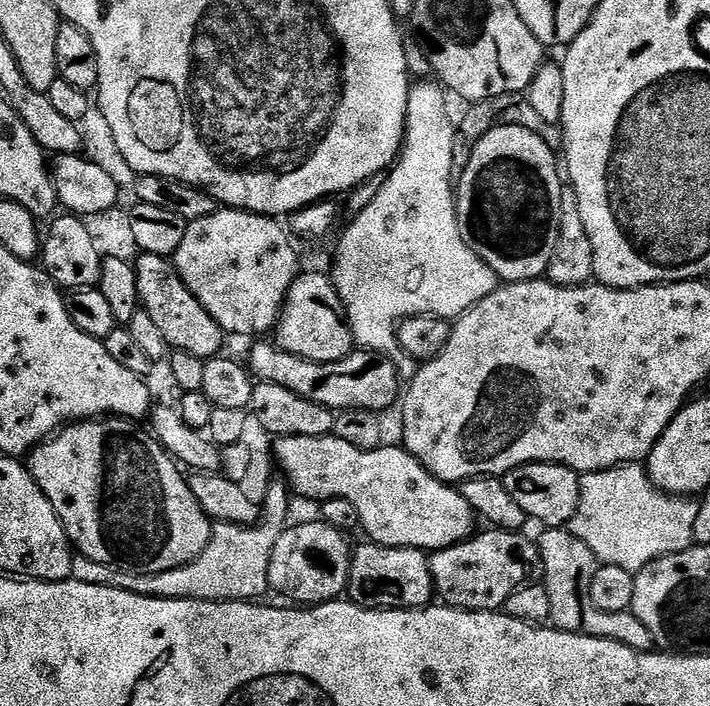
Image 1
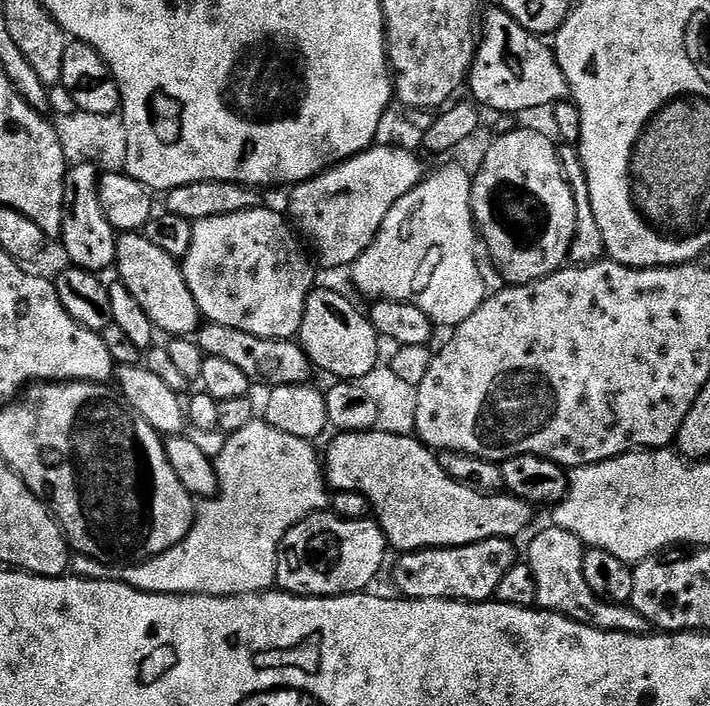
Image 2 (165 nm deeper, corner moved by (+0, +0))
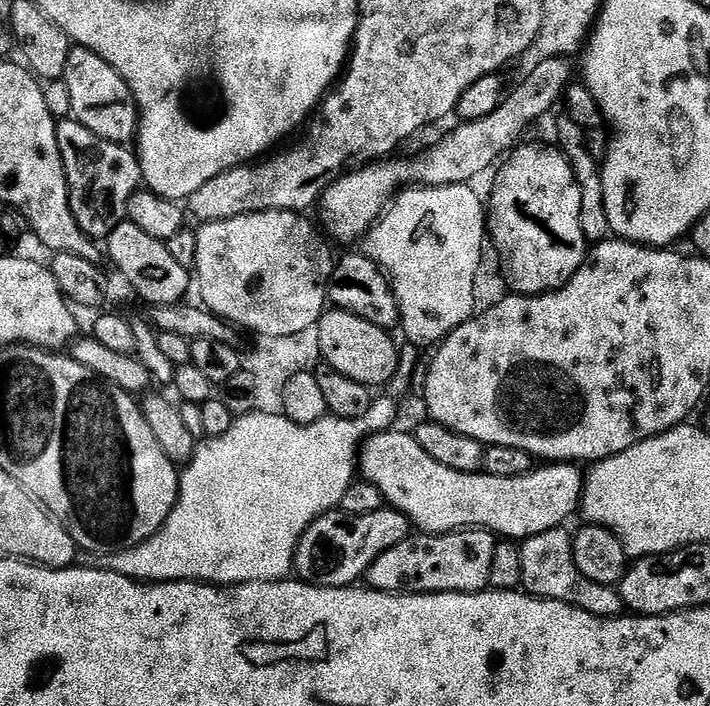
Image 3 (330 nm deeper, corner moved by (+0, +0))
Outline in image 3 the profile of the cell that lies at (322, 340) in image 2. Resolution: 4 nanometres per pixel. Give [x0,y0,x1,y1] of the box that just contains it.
[316,310,400,390]

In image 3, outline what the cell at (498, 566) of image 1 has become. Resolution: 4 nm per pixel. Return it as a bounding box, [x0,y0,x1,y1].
[366,530,497,594]

